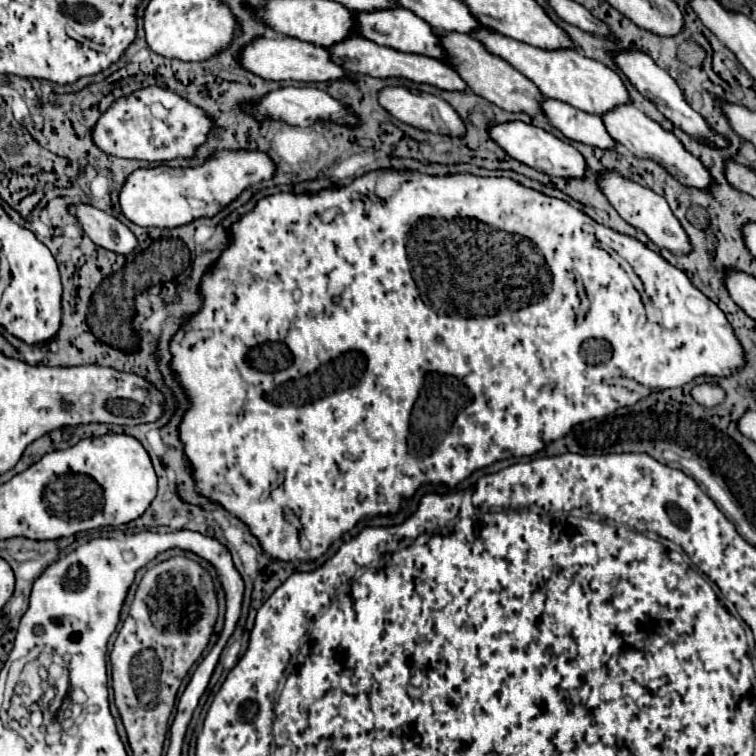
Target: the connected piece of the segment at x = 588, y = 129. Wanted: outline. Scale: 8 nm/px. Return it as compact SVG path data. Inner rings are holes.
M542 99L540 103L542 113L548 117L552 127L560 129L568 139L580 141L586 145L594 145L600 149L614 149L616 143L606 133L602 119L598 115L580 111L564 101L556 99Z

